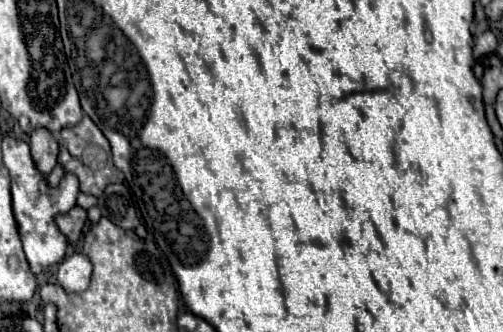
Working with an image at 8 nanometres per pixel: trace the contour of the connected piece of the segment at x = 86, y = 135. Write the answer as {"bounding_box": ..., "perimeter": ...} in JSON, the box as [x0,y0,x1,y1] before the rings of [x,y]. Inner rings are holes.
{"bounding_box":[59,115,123,197],"perimeter":[[[85,115],[83,121],[75,127],[67,127],[59,135],[59,165],[63,165],[65,173],[73,173],[81,183],[81,193],[101,197],[105,187],[111,183],[123,183],[123,173],[113,165],[109,141],[99,131],[99,127]]]}

